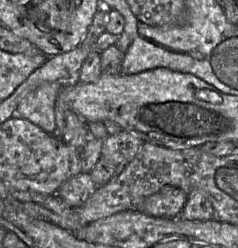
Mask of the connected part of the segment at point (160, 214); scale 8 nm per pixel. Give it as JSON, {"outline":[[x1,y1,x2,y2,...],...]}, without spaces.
{"outline":[[167,185,147,197,138,212,156,218,178,218,187,200,188,195,182,189]]}

